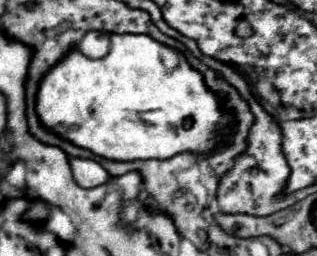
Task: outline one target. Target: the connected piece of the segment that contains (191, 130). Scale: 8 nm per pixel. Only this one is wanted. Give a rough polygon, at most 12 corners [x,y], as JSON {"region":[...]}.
{"region":[[112,34],[38,88],[46,128],[108,160],[220,150],[234,112],[182,56]]}

